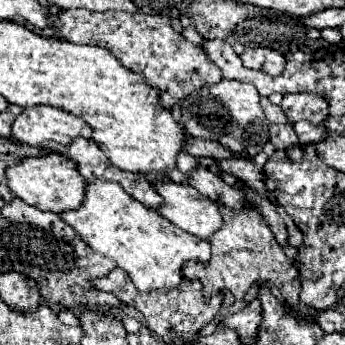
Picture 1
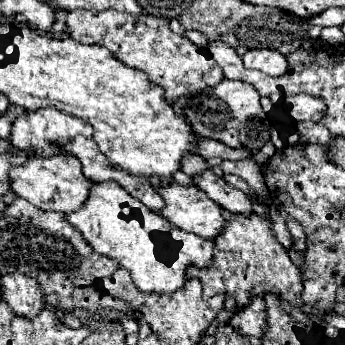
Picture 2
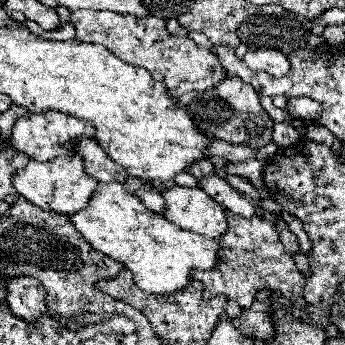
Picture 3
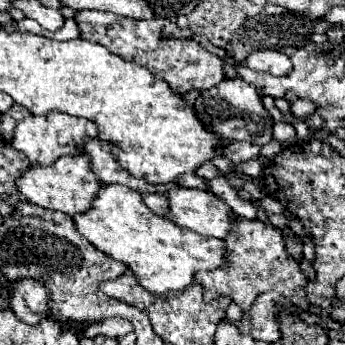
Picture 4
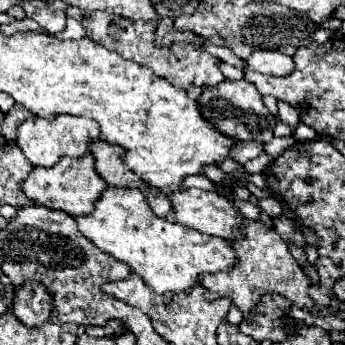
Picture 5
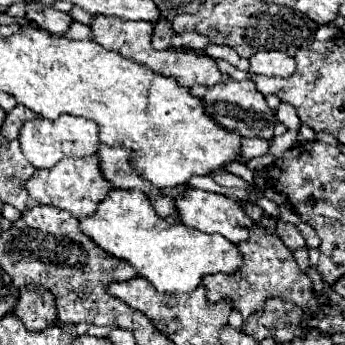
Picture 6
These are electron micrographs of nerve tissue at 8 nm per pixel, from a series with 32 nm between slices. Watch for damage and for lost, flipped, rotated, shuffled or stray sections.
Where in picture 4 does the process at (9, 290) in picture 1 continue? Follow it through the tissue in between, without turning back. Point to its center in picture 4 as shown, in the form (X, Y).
(30, 301)

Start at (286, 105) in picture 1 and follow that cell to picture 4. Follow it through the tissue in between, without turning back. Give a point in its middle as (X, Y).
(302, 109)

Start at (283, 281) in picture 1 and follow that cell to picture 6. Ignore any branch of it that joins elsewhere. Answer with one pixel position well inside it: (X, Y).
(268, 270)

